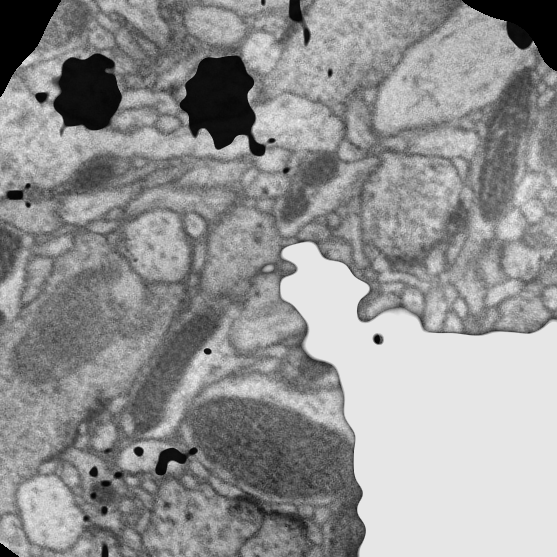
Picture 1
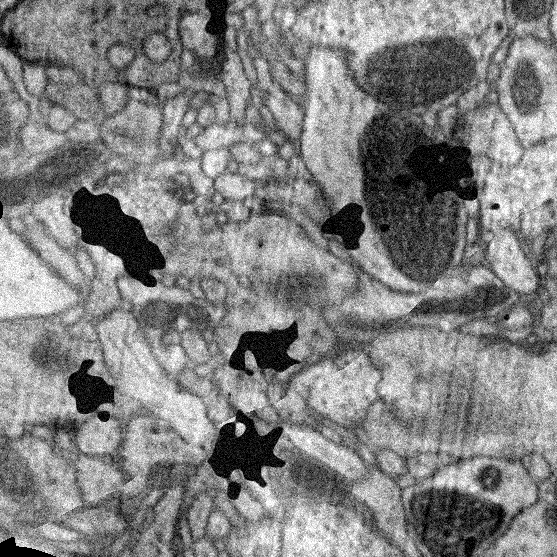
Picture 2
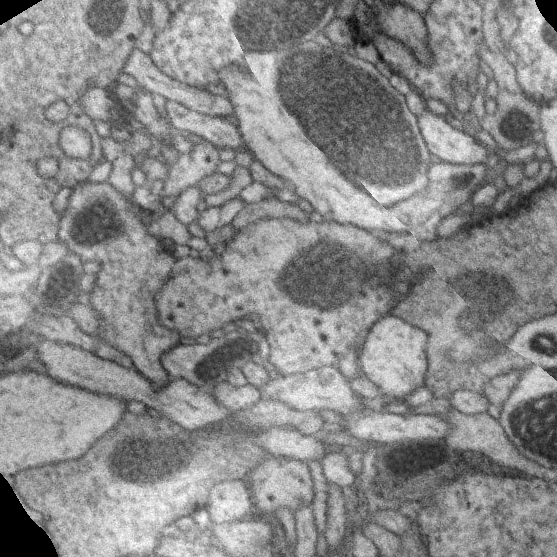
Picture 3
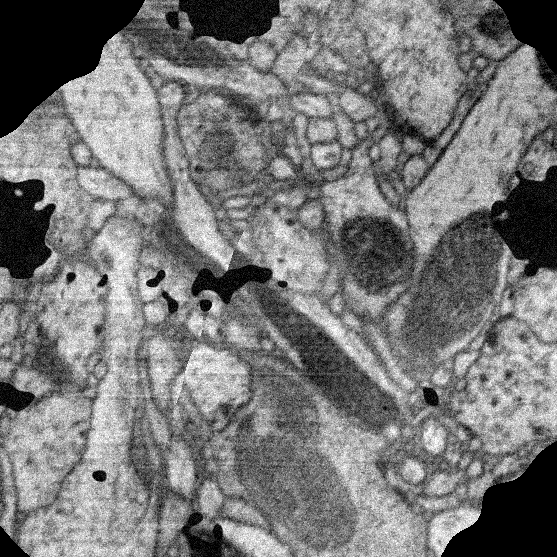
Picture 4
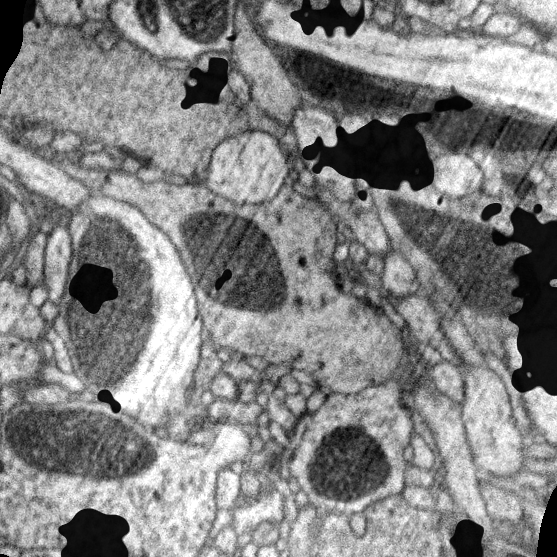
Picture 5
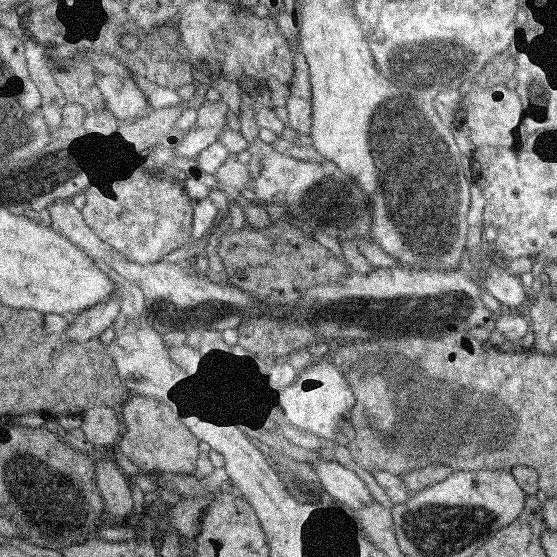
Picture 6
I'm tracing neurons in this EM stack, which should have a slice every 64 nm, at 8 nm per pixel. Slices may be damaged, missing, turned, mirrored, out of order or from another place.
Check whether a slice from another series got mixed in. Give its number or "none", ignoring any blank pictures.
none

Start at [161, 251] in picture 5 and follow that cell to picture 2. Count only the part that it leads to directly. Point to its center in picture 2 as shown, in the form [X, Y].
[397, 207]

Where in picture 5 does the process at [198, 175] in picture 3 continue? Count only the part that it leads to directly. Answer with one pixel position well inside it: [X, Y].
[84, 476]

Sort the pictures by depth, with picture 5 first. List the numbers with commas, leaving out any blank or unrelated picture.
5, 3, 2, 1, 6, 4

